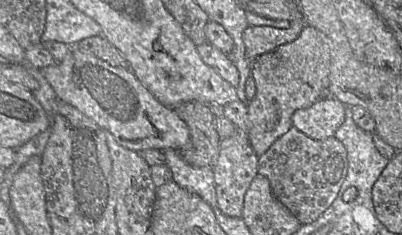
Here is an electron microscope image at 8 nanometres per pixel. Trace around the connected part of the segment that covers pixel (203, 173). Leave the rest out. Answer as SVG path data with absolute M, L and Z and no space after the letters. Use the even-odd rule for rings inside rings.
M168 148L162 151L173 180L187 191L200 196L211 207L217 206L213 167L191 166L182 158L179 150Z

